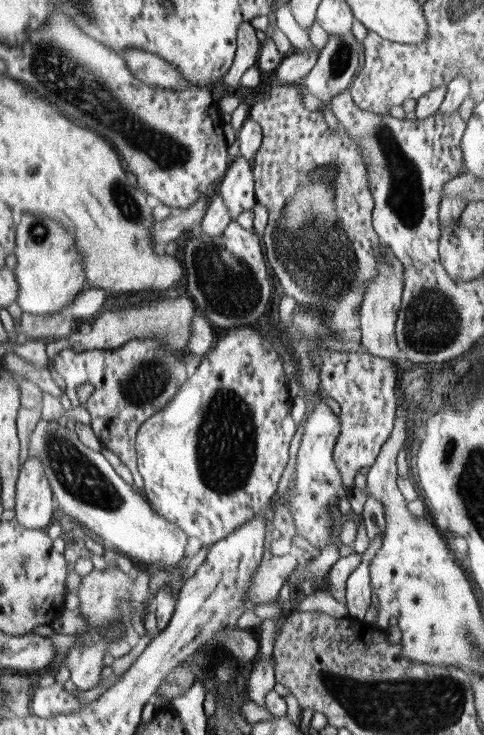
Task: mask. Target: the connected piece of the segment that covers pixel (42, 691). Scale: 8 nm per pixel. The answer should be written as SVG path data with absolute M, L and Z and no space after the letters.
M58 683L46 686L46 688L36 688L29 702L31 713L42 718L80 709L80 705L82 705L80 700Z

